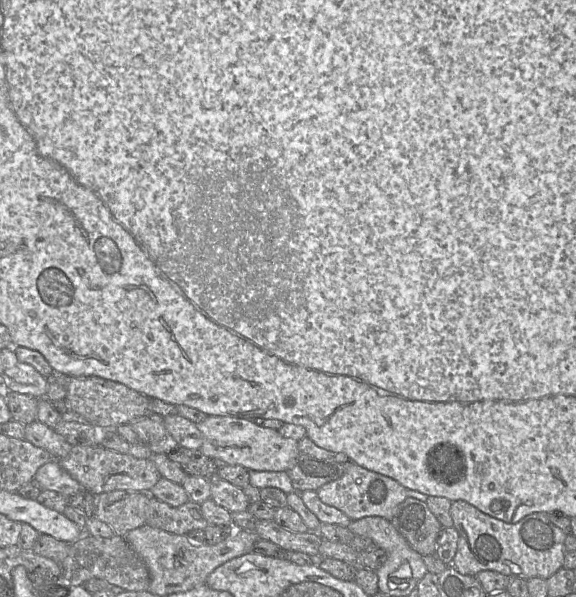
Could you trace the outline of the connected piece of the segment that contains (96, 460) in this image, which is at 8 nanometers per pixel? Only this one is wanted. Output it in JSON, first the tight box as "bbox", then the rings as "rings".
{"bbox":[58,445,161,496],"rings":[[[75,445],[66,457],[58,461],[60,466],[81,484],[84,491],[95,496],[115,490],[149,493],[161,478],[150,458],[138,459],[102,446]]]}

